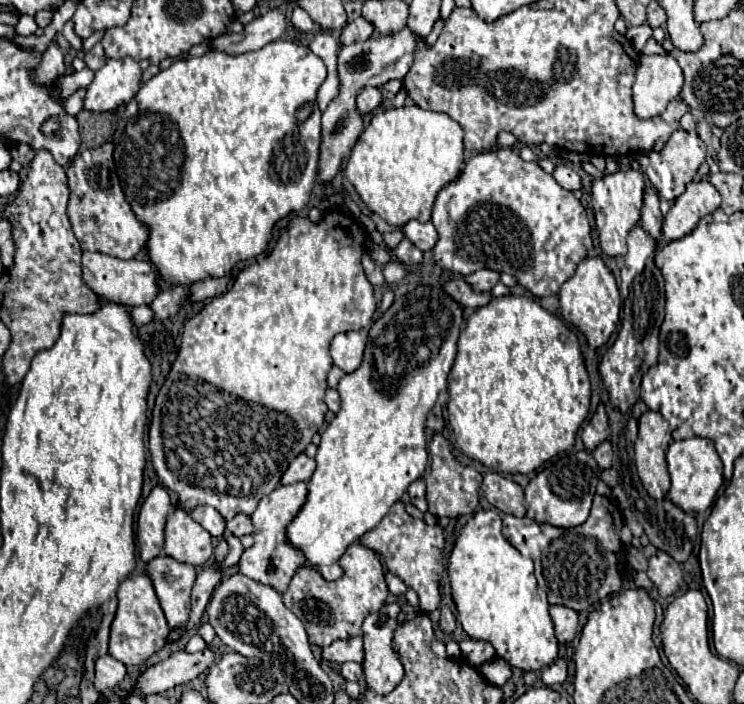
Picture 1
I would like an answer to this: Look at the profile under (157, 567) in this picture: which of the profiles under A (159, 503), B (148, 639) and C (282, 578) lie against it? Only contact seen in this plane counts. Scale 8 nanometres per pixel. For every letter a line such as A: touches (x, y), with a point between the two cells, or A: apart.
A: touches (154, 558)
B: touches (158, 599)
C: apart

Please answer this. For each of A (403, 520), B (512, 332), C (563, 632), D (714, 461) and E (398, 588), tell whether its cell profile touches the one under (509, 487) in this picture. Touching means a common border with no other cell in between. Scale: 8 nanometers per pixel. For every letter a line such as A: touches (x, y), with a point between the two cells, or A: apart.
A: apart
B: touches (498, 472)
C: apart
D: apart
E: apart

